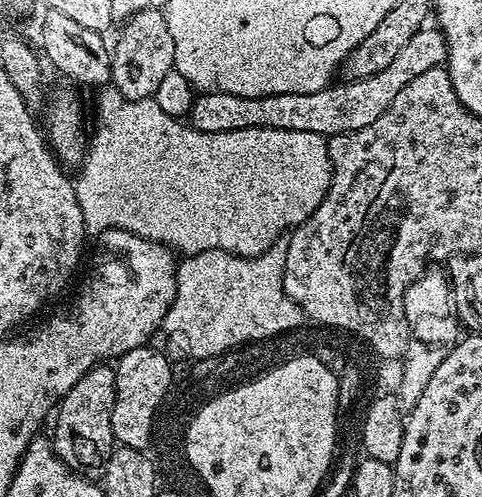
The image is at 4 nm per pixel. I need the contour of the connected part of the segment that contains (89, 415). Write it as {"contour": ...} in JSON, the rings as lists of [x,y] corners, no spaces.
{"contour":[[[99,363],[92,366],[75,385],[68,390],[60,399],[60,404],[56,409],[54,421],[54,433],[52,432],[52,444],[56,455],[75,473],[83,475],[89,474],[89,469],[96,471],[103,468],[104,463],[114,453],[116,442],[112,435],[112,407],[116,399],[116,375],[114,365],[110,363]]]}

